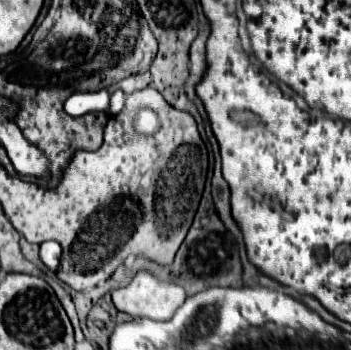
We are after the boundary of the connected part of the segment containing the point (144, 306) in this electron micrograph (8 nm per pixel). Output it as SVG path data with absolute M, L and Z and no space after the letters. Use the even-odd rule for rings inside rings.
M140 269L126 287L112 291L116 309L128 313L130 317L170 319L184 299L186 291L182 285L160 281L146 269Z

